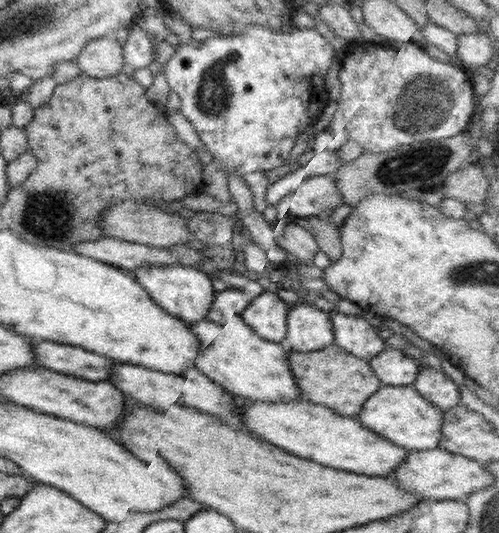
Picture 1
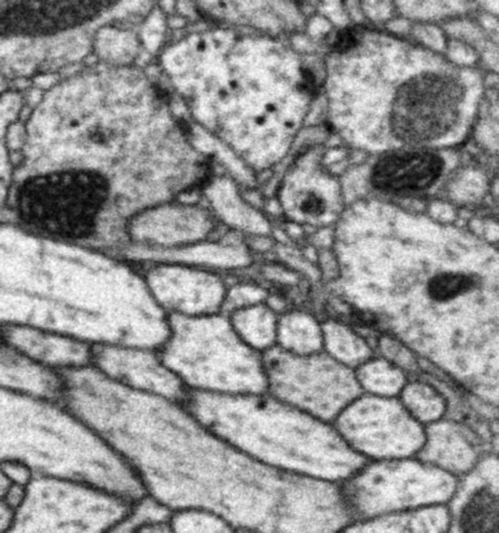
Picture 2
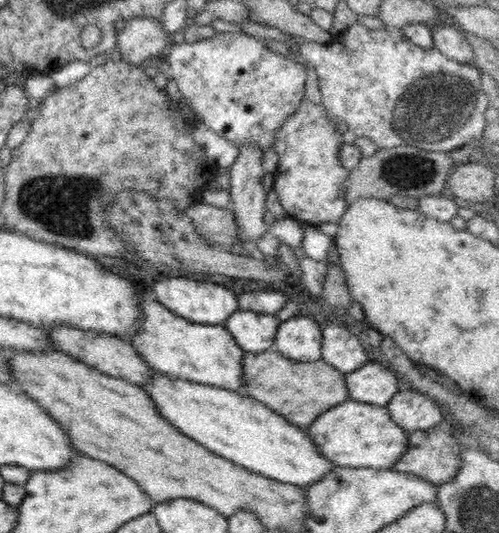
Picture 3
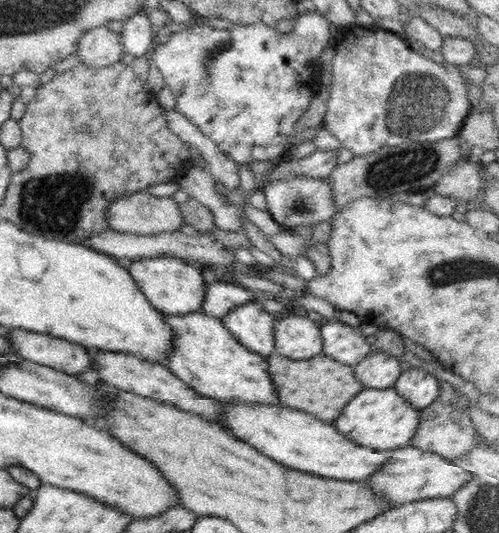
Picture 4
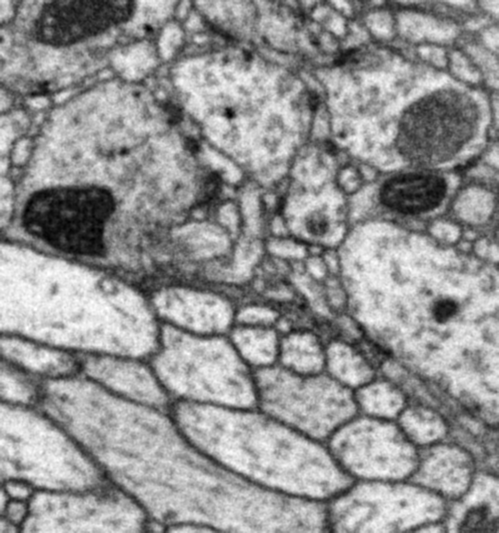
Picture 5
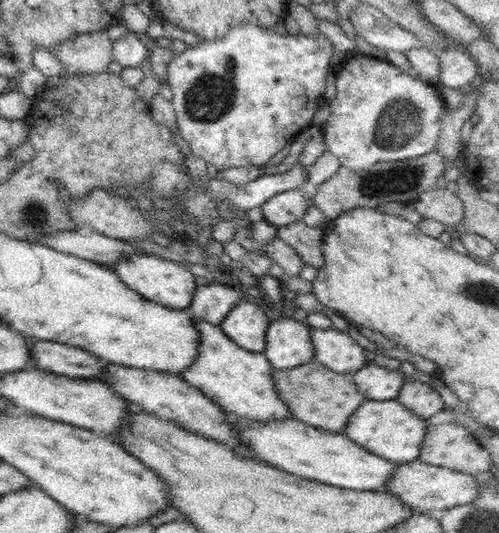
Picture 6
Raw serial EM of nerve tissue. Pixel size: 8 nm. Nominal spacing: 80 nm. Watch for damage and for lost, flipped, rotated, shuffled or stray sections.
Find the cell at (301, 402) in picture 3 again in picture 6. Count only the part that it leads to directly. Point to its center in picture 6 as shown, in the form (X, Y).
(324, 399)

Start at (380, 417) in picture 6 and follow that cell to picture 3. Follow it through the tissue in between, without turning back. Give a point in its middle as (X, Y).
(353, 435)

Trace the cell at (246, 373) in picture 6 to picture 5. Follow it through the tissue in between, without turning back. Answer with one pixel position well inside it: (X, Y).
(195, 368)

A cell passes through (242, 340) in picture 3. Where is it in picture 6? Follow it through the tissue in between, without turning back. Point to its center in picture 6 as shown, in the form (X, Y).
(246, 325)

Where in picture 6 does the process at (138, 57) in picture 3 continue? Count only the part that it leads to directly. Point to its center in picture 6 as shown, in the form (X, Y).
(88, 52)

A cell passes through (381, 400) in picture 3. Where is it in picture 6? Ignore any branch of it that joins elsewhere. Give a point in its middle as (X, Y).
(375, 382)

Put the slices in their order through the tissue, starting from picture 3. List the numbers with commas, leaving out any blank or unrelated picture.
3, 5, 2, 4, 1, 6

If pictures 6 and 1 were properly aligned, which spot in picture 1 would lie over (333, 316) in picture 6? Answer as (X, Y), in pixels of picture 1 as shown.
(354, 301)

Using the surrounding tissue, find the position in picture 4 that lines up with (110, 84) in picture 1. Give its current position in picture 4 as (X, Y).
(104, 76)

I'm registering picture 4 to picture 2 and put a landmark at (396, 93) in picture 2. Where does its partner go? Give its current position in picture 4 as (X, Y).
(390, 88)

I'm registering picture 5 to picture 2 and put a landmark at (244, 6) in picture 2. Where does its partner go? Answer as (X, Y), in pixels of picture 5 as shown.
(252, 25)

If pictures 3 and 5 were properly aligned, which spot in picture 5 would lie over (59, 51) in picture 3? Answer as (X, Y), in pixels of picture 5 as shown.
(61, 71)

